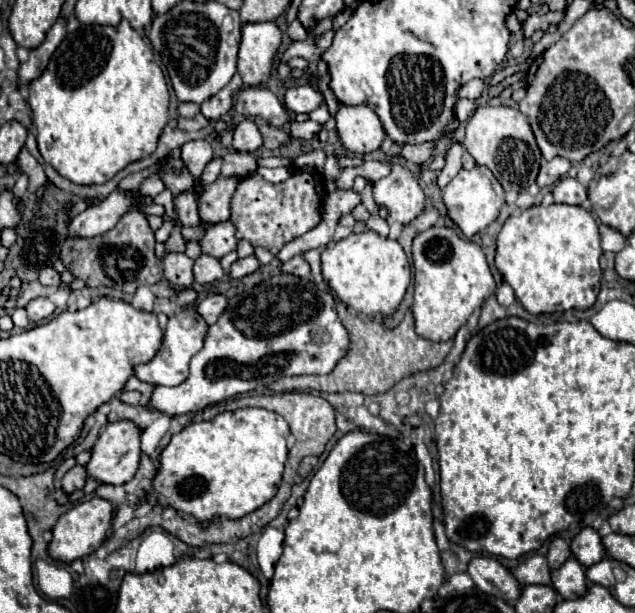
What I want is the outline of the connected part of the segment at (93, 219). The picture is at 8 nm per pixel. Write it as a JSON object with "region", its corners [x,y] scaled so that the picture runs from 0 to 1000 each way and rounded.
{"region":[[[176,313],[161,333],[139,336],[129,349],[117,352],[107,369],[107,385],[113,388],[145,388],[157,385],[183,369],[189,352],[208,343],[214,320],[195,313]]]}

